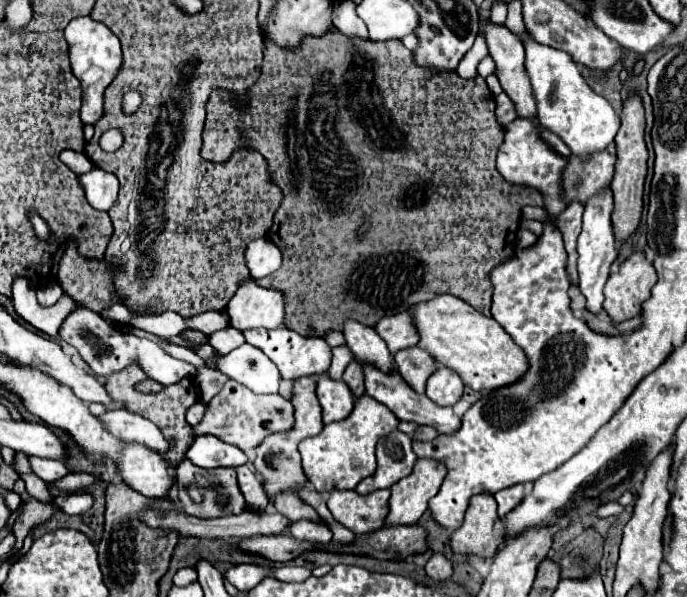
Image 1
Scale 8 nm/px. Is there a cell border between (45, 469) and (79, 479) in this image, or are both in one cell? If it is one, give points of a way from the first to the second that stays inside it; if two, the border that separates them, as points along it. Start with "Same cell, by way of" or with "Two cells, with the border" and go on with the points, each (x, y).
Two cells, with the border (46, 483), (60, 481), (60, 479), (62, 477), (65, 477), (69, 471)

